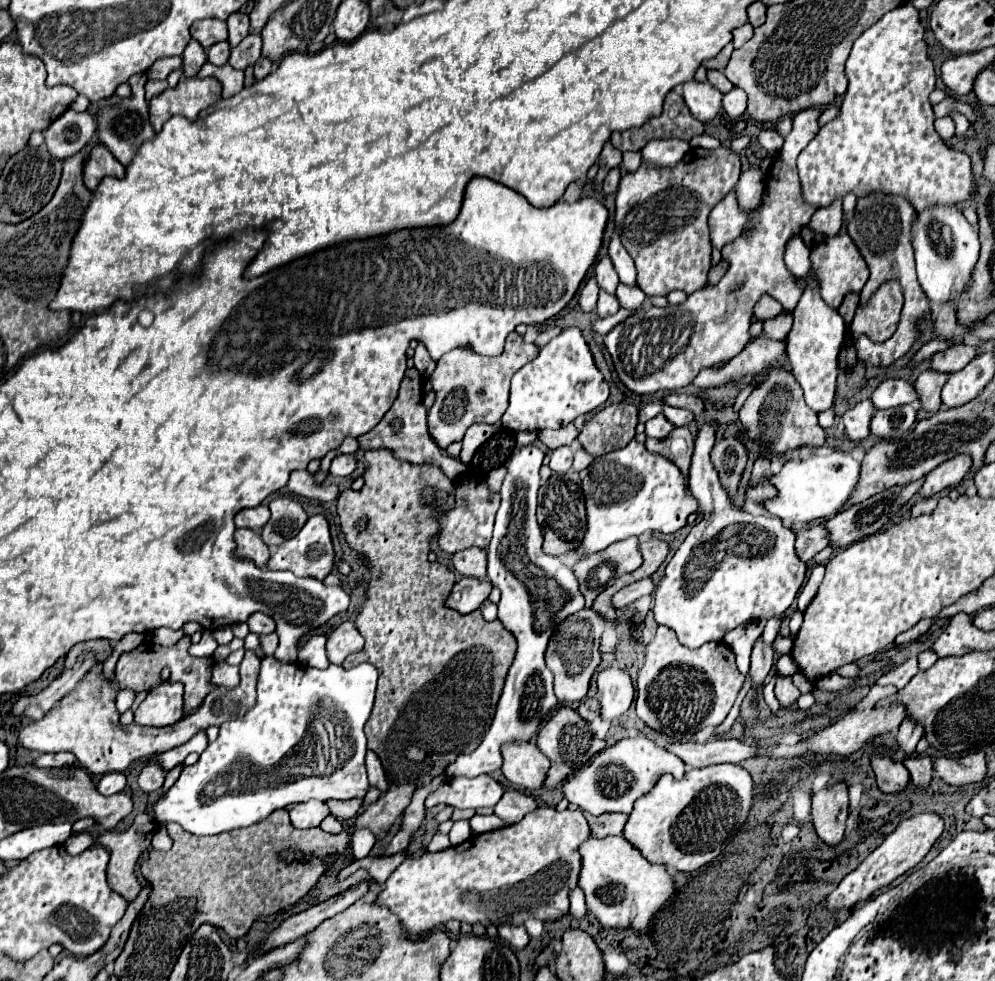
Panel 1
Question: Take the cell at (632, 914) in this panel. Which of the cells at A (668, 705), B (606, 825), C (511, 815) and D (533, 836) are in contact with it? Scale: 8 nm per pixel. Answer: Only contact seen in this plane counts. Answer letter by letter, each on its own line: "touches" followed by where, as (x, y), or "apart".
A: apart
B: touches (606, 835)
C: apart
D: touches (580, 858)

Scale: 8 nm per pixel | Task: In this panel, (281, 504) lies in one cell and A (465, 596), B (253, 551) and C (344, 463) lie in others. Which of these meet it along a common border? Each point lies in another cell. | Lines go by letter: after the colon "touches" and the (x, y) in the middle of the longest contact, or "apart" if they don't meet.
A: apart
B: touches (264, 541)
C: apart

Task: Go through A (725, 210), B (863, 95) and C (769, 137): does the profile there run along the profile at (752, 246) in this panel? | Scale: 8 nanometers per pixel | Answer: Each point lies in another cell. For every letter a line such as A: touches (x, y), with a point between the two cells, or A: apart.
A: touches (738, 235)
B: touches (798, 174)
C: touches (781, 146)

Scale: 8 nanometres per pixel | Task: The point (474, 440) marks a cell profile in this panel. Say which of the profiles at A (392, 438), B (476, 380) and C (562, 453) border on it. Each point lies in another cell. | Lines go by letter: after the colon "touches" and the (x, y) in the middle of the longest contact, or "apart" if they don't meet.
A: touches (462, 463)
B: touches (476, 423)
C: apart

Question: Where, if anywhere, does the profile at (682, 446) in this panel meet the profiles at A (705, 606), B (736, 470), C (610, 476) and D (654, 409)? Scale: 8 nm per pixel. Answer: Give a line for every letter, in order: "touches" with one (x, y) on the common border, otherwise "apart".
A: touches (691, 456)
B: apart
C: touches (665, 457)
D: apart

